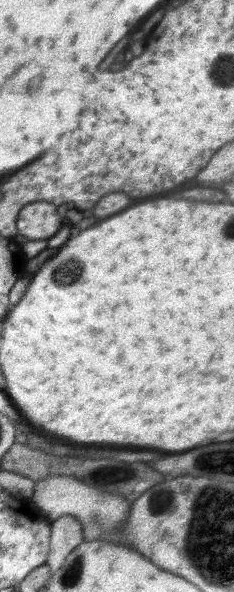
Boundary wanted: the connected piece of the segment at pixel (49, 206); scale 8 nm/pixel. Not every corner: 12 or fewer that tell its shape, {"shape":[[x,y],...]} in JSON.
{"shape":[[23,206],[19,234],[29,241],[49,240],[63,226],[58,206]]}

